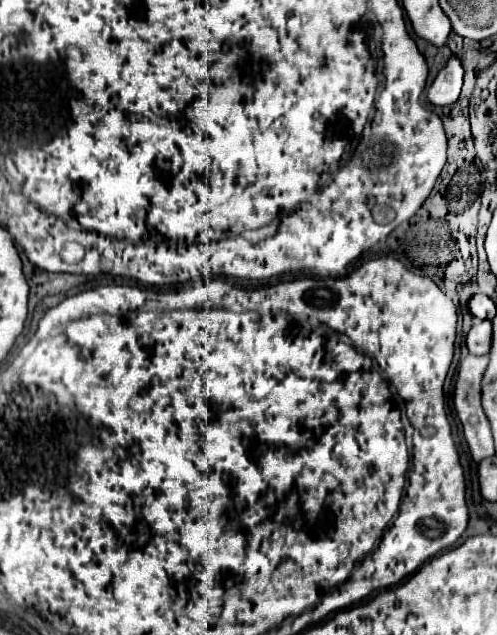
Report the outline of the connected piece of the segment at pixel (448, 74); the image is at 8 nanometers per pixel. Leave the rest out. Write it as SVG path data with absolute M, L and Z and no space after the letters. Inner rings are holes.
M451 56L443 70L437 74L433 84L429 86L429 102L435 106L449 106L459 98L463 86L463 66L461 60Z

